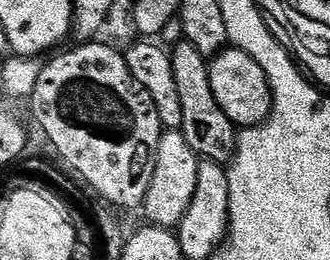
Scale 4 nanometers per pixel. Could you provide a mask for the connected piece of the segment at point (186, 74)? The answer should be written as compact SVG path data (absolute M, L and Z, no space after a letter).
M183 40L179 45L171 46L170 56L174 69L174 80L178 86L178 96L182 102L182 127L180 133L190 143L197 157L205 161L213 161L227 166L236 156L238 126L218 107L218 99L214 99L214 91L210 88L210 61L188 41Z

